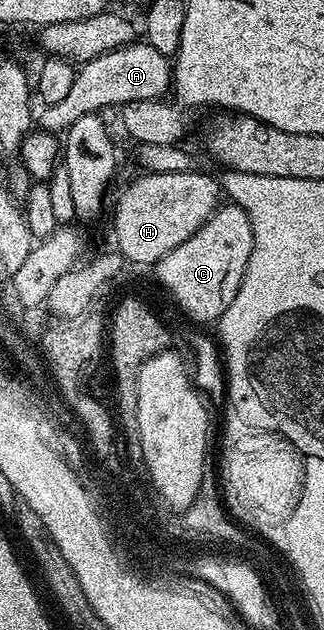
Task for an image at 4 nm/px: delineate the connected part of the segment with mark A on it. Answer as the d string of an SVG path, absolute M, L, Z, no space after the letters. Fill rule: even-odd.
M146 40L130 42L128 46L121 47L120 50L110 50L93 60L82 63L75 71L75 79L69 87L69 92L59 103L52 106L44 105L43 111L38 111L37 126L44 132L65 132L77 120L86 114L103 112L106 106L116 106L122 108L130 106L135 101L154 102L162 99L163 94L171 86L171 62L172 59L166 54L157 52Z

